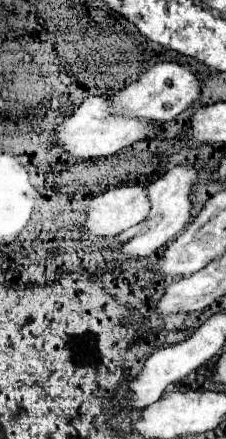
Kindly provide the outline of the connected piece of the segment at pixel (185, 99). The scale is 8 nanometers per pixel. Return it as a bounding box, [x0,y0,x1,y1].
[112,62,202,122]

